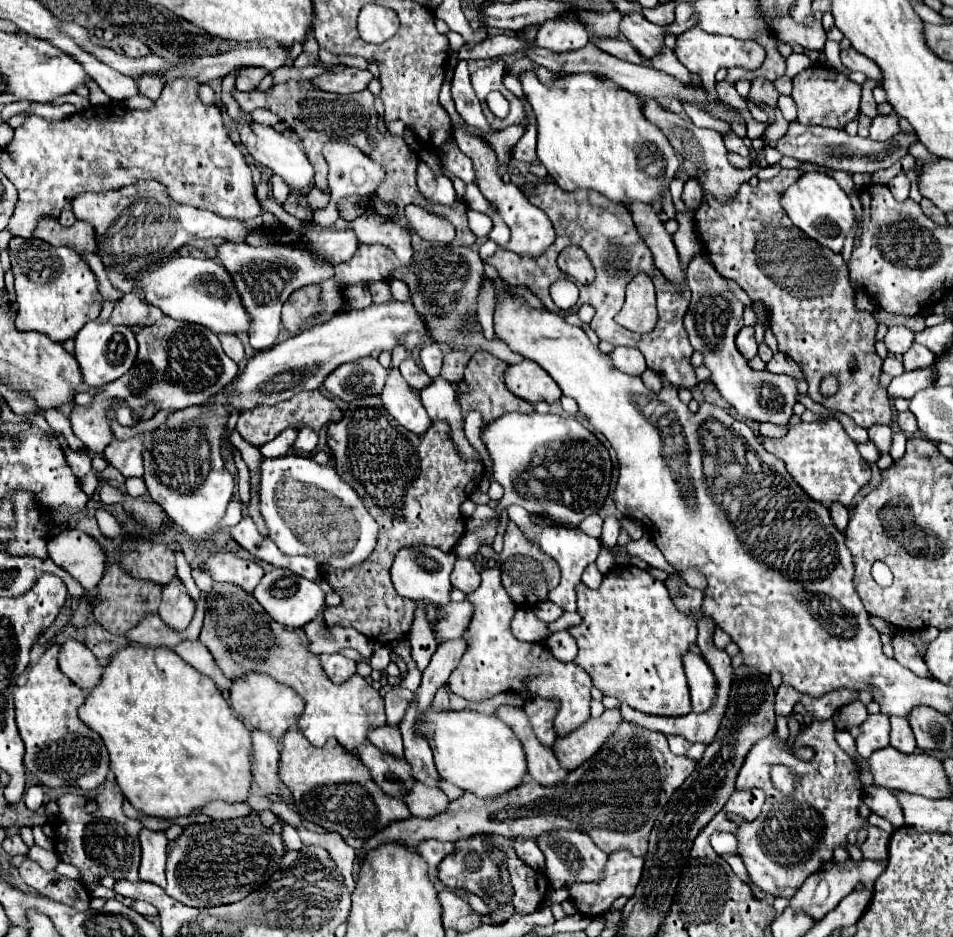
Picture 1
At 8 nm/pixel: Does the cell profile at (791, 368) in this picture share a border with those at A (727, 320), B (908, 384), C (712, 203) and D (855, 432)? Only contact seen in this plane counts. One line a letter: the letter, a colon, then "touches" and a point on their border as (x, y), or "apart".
A: touches (786, 374)
B: apart
C: touches (800, 369)
D: apart

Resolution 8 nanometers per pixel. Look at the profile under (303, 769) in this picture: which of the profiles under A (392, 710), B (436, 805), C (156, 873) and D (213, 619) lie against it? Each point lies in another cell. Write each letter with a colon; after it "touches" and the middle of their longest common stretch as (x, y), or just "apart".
A: apart
B: touches (408, 807)
C: apart
D: touches (325, 742)

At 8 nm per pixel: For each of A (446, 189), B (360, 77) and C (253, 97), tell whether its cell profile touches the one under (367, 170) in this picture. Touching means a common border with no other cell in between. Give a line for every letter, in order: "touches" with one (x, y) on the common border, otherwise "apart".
A: apart
B: apart
C: touches (361, 151)

